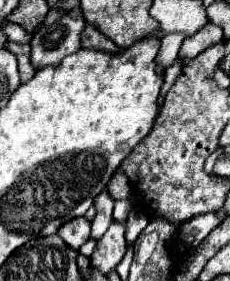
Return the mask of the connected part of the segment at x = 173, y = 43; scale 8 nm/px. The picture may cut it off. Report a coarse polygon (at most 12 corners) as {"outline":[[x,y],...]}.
{"outline":[[166,34],[157,56],[157,70],[164,72],[177,59],[186,38]]}

